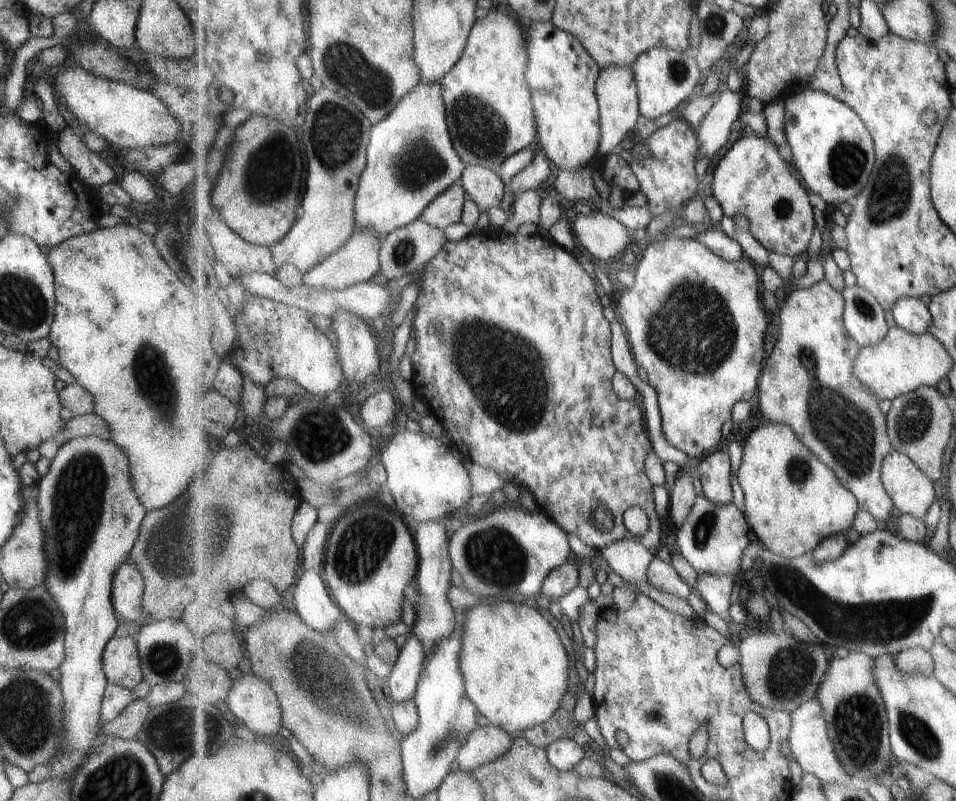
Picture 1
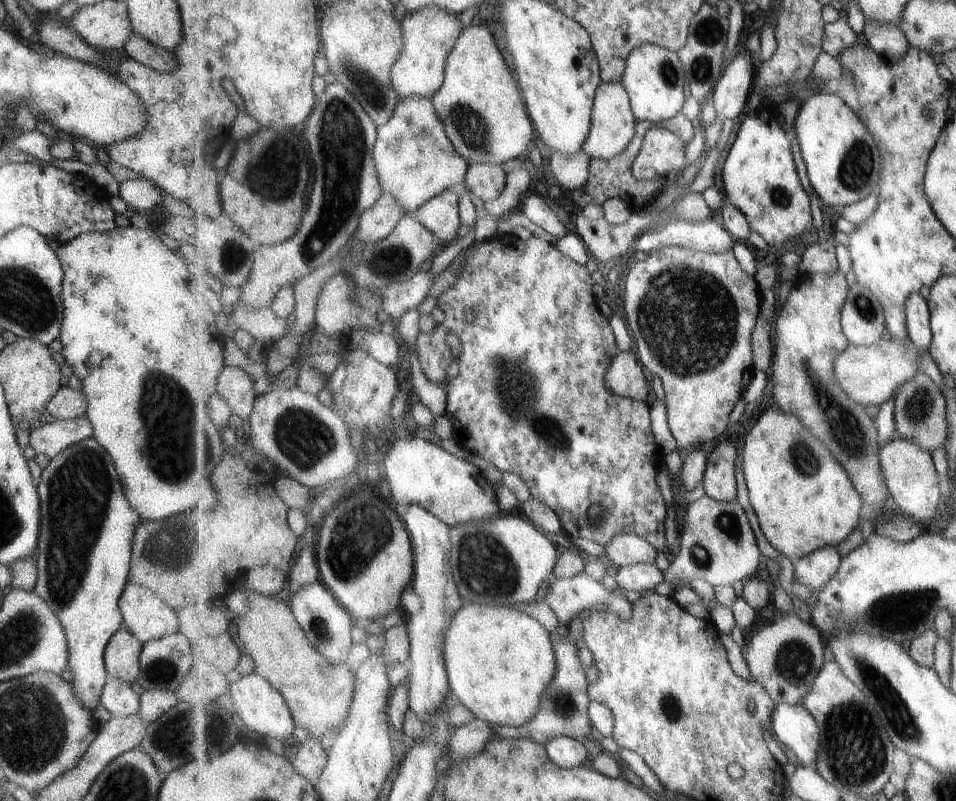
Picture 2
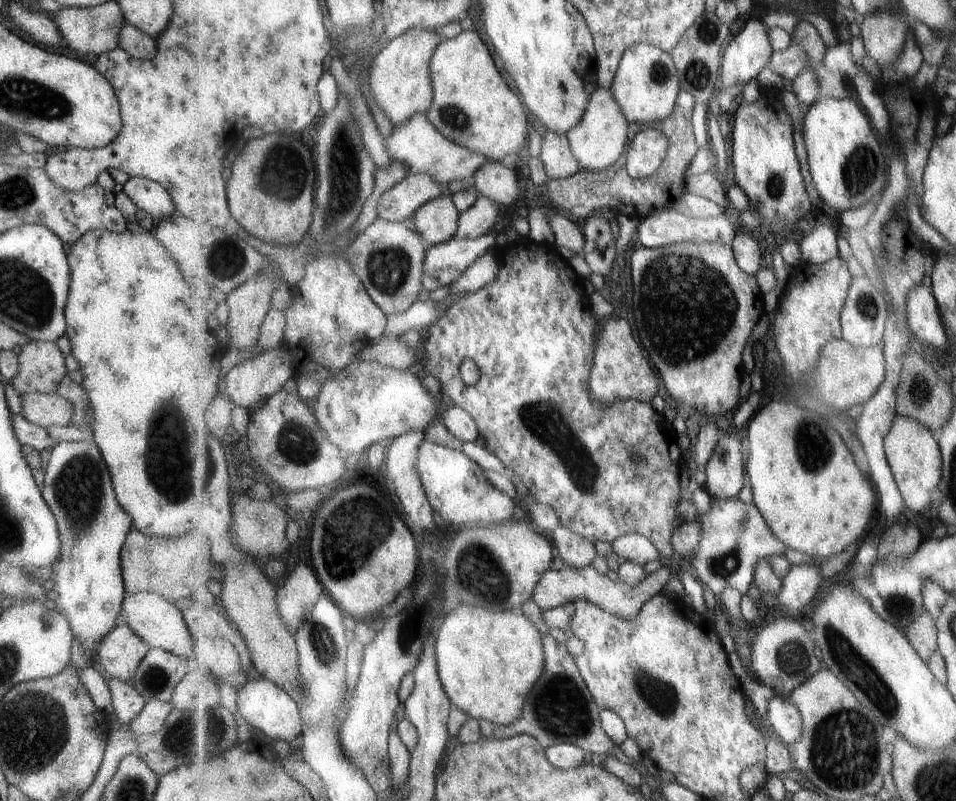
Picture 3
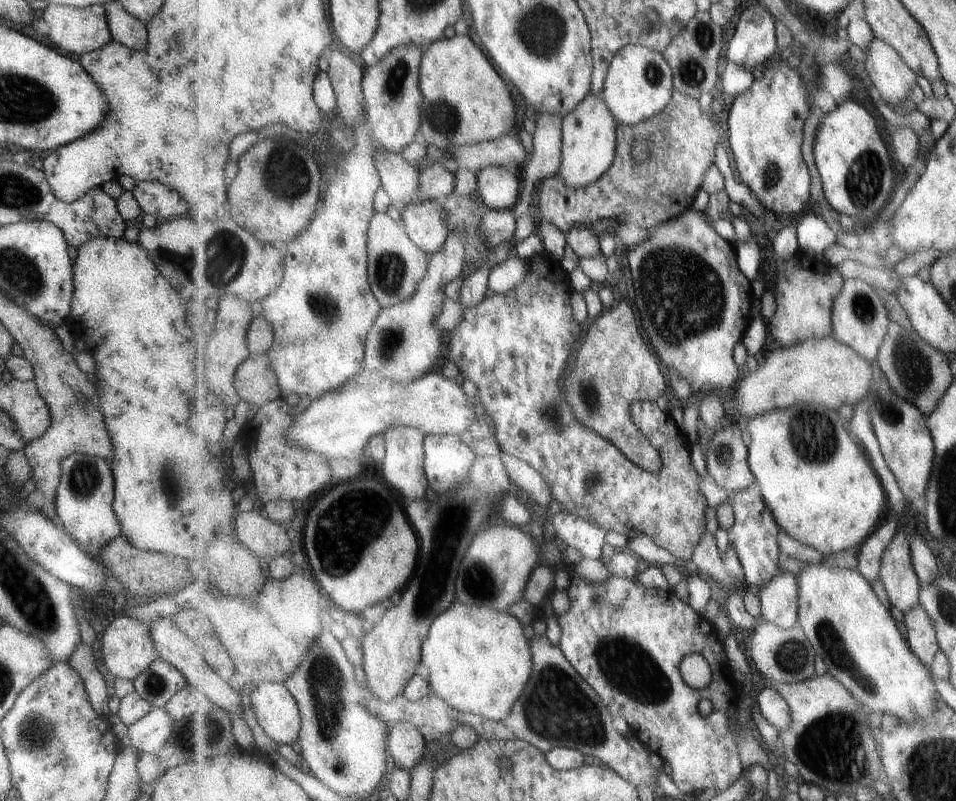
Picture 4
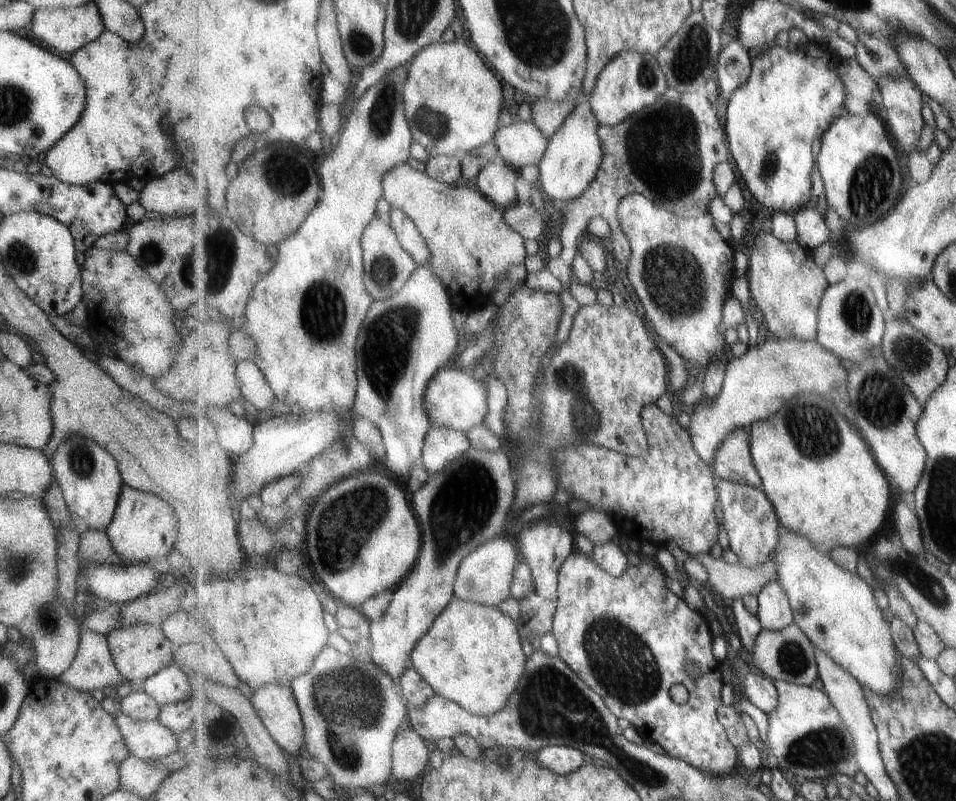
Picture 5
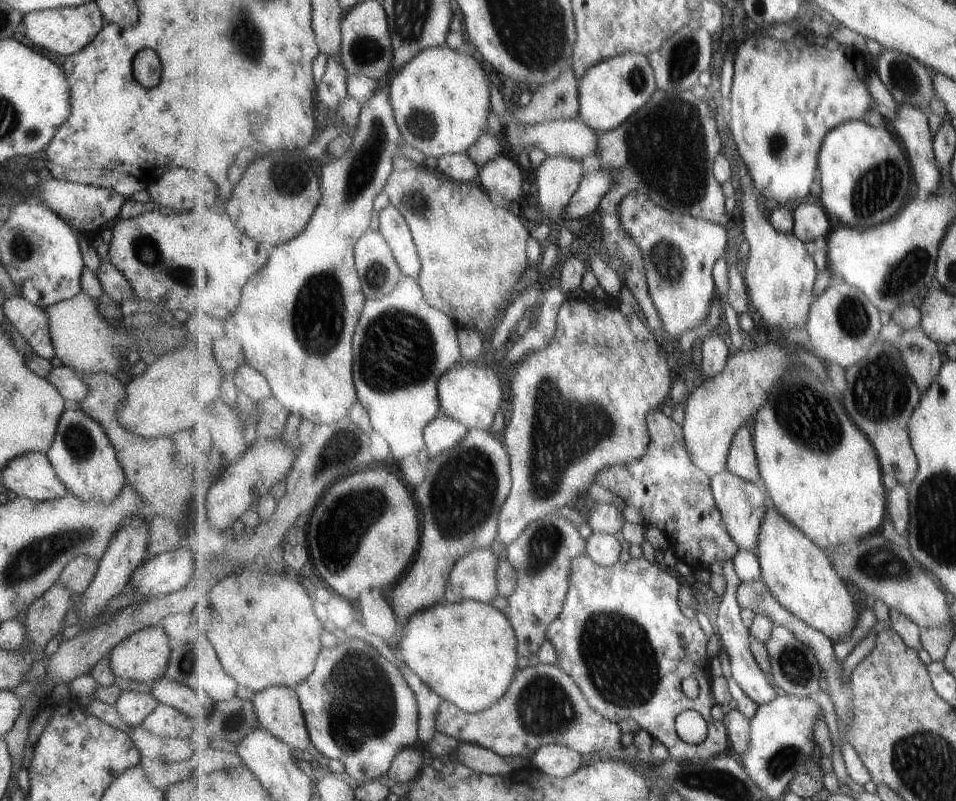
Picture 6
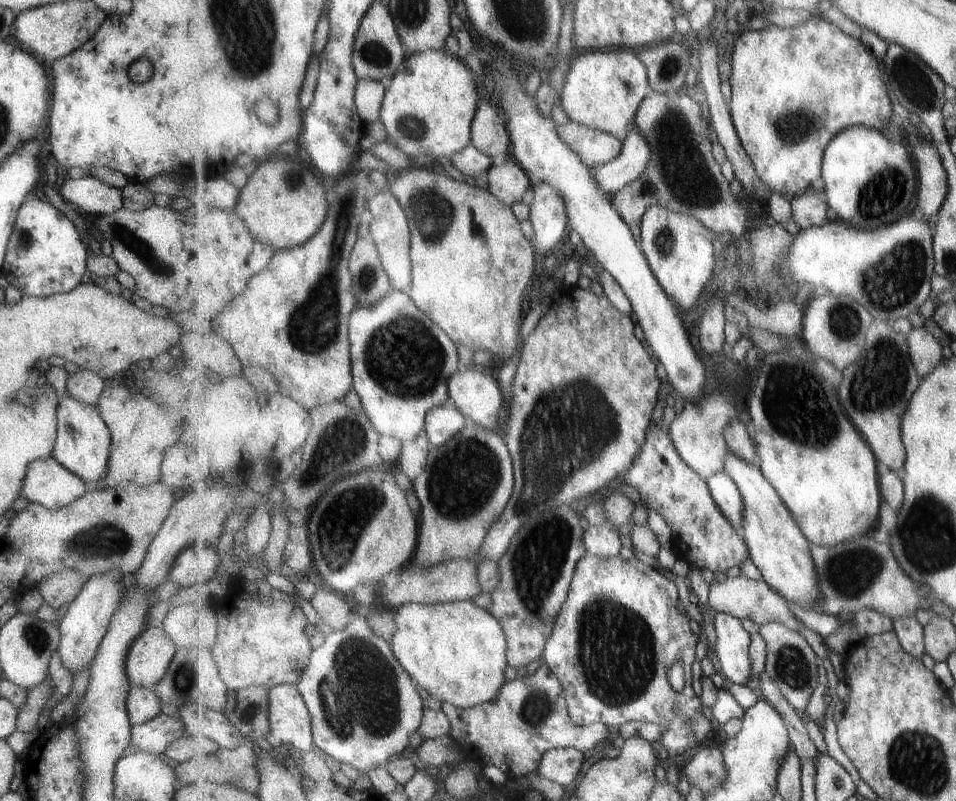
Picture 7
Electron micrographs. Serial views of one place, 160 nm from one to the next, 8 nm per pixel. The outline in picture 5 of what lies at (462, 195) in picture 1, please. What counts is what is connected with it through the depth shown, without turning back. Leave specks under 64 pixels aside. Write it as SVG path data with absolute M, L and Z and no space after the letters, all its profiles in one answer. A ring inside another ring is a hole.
M391 208L388 216L405 250L408 250L420 265L430 262L432 250L416 222L404 210L398 208Z

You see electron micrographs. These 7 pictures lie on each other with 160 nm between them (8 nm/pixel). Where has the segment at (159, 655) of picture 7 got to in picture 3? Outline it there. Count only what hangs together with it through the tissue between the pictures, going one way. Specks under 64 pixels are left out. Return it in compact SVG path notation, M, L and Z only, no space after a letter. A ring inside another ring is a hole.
M115 625L96 646L95 665L104 676L129 680L149 649L129 625Z

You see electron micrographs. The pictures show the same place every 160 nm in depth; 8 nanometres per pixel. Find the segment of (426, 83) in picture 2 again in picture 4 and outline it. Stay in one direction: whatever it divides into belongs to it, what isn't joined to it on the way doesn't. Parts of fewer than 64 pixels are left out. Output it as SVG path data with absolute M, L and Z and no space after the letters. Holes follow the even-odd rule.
M403 45L391 50L375 66L364 67L366 122L353 129L354 148L339 156L334 166L321 213L315 216L305 232L282 247L286 262L284 284L262 300L260 315L273 328L273 347L267 352L267 358L275 370L283 399L296 394L299 400L309 398L315 402L325 394L331 394L335 390L339 392L343 386L353 382L363 369L365 340L383 309L373 294L368 273L368 230L376 213L373 200L377 190L382 188L374 158L379 149L400 154L403 148L420 140L421 110L425 103L419 86L422 57L423 49L419 46Z

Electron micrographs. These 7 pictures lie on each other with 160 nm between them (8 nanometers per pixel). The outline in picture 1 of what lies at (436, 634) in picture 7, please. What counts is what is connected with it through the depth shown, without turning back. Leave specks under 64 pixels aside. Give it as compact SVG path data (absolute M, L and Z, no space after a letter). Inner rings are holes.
M505 600L471 607L463 624L461 666L465 675L468 697L477 705L480 714L493 725L500 726L513 738L524 734L537 725L545 724L560 709L570 690L569 660L559 640L559 634L549 620L536 610L530 601Z

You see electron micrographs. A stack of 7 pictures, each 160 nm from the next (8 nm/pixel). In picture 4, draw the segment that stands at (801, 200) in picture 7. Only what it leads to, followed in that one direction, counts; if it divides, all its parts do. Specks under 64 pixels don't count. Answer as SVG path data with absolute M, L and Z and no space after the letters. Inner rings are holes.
M815 212L800 216L796 221L798 244L804 255L820 258L831 244L839 242L837 234Z

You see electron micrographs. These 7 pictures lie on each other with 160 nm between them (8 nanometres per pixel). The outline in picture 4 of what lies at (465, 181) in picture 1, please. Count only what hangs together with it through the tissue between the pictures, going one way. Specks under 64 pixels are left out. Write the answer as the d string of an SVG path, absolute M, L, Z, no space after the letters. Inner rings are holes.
M488 167L478 173L477 192L490 209L513 209L519 202L519 190L519 180L512 169Z

